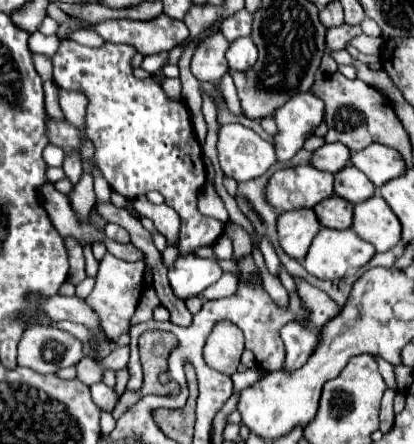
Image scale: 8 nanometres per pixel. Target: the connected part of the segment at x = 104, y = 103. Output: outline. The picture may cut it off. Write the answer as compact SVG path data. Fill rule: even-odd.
M64 40L52 58L54 82L58 88L76 90L86 96L86 100L88 100L86 118L84 118L82 128L76 128L66 118L62 118L62 120L48 118L46 120L46 138L48 138L48 144L60 146L66 156L72 152L78 152L84 172L92 174L92 170L98 170L104 176L104 180L110 184L110 188L128 200L134 200L150 190L160 192L164 196L166 204L170 208L174 208L180 216L182 226L180 226L178 252L180 252L180 256L188 256L188 254L194 254L196 248L200 248L200 246L212 246L224 232L224 224L216 218L208 218L208 216L200 214L196 208L196 196L198 196L200 188L204 186L206 170L202 166L202 150L194 136L190 112L186 112L184 102L168 98L166 92L162 90L162 84L154 76L148 76L148 78L134 76L134 72L132 72L134 54L136 54L136 48L130 44L104 42L104 46L100 46L100 48L90 48L90 46L80 46L76 42ZM84 140L92 142L92 146L94 146L92 160L84 160L84 156L82 156Z

